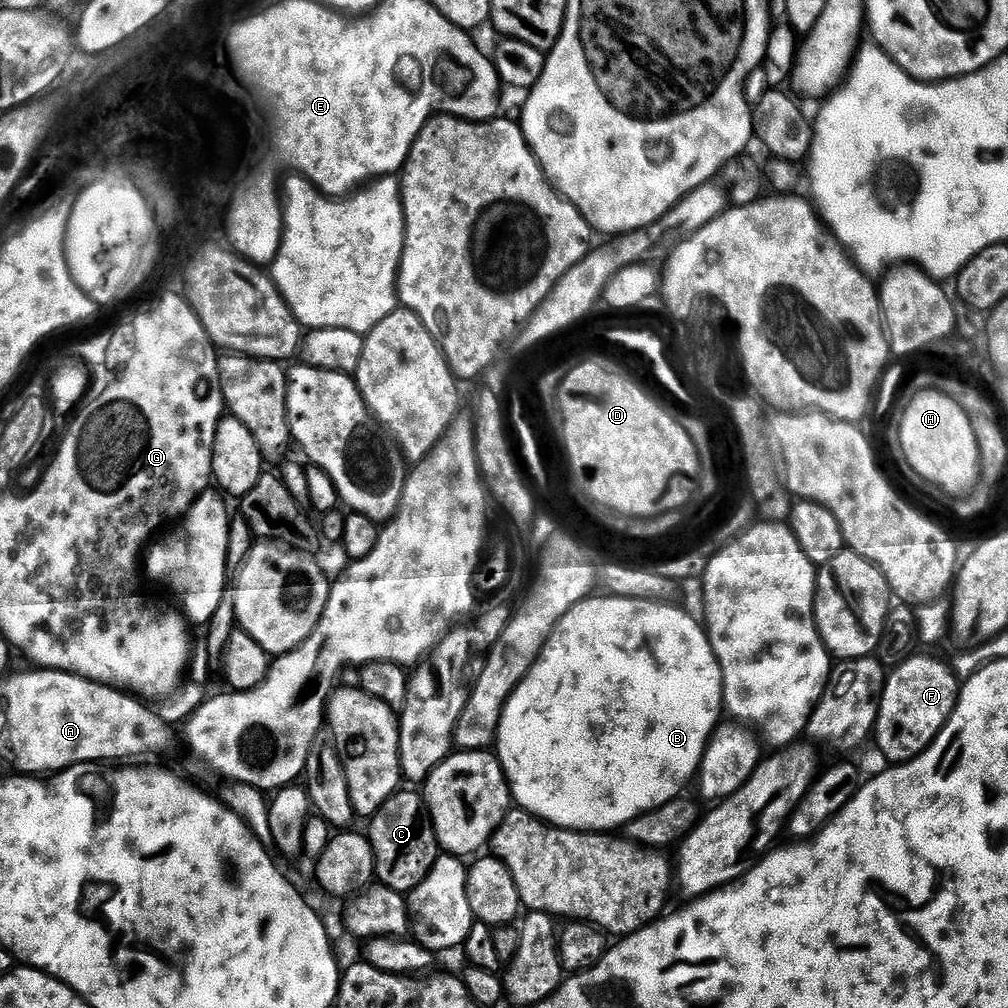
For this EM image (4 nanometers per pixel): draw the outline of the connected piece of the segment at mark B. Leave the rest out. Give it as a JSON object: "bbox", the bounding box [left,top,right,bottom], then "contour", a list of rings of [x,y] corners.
{"bbox":[494,594,725,834],"contour":[[[599,594],[593,595],[591,598],[584,600],[580,604],[576,604],[564,617],[558,622],[558,626],[553,630],[552,637],[544,643],[544,649],[540,651],[540,657],[534,662],[534,666],[526,674],[526,678],[522,678],[522,682],[514,690],[514,694],[510,694],[510,698],[506,702],[506,706],[502,710],[502,718],[500,719],[500,725],[496,731],[496,743],[494,745],[494,755],[499,760],[502,770],[504,771],[504,777],[508,780],[508,788],[512,791],[513,801],[523,811],[529,812],[532,816],[537,816],[539,820],[544,821],[545,824],[553,828],[568,828],[572,832],[602,832],[605,834],[611,833],[613,830],[620,830],[636,820],[639,816],[646,815],[647,812],[652,812],[656,808],[666,806],[671,800],[679,797],[684,787],[688,783],[693,783],[694,777],[700,771],[700,763],[704,757],[704,751],[708,745],[709,740],[712,738],[712,733],[716,731],[718,725],[721,723],[722,713],[725,711],[724,707],[724,679],[722,678],[722,670],[718,666],[718,658],[714,654],[712,649],[712,643],[708,640],[708,634],[705,625],[701,623],[699,619],[696,620],[688,612],[683,612],[682,609],[676,608],[675,603],[661,604],[657,601],[642,601],[631,600],[626,597],[616,596],[611,594]]]}

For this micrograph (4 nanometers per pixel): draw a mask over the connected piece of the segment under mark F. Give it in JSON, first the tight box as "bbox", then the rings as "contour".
{"bbox":[874,655,962,766],"contour":[[[909,655],[887,673],[884,692],[878,701],[874,741],[892,766],[908,763],[932,745],[954,714],[962,687],[948,664],[932,656],[914,655]]]}

